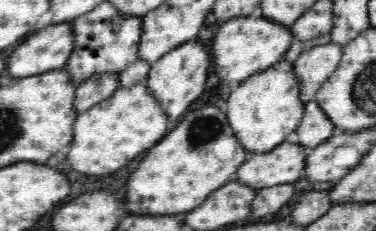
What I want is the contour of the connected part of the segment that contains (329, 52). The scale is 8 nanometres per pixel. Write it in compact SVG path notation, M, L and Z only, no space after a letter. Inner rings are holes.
M335 41L313 46L298 55L293 68L300 85L300 99L303 103L315 99L316 92L331 77L342 57L342 45Z

